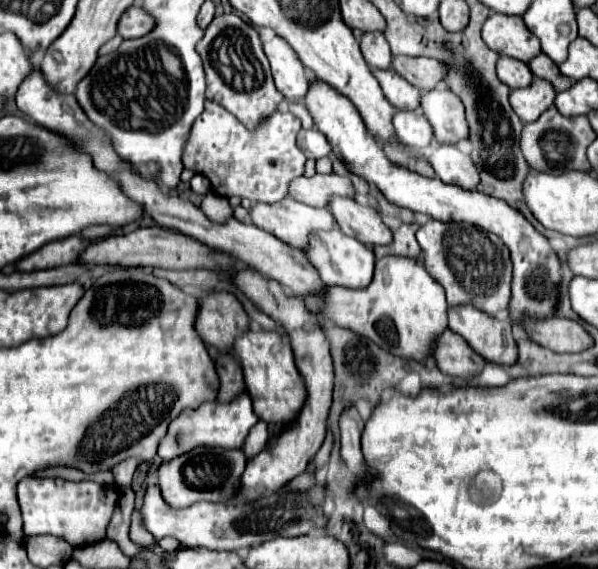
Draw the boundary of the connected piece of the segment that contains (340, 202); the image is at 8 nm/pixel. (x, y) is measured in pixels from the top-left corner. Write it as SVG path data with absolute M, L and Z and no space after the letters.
M332 196L328 210L332 212L338 228L362 244L376 246L392 242L392 232L384 226L380 214L374 208L362 206L346 196Z

